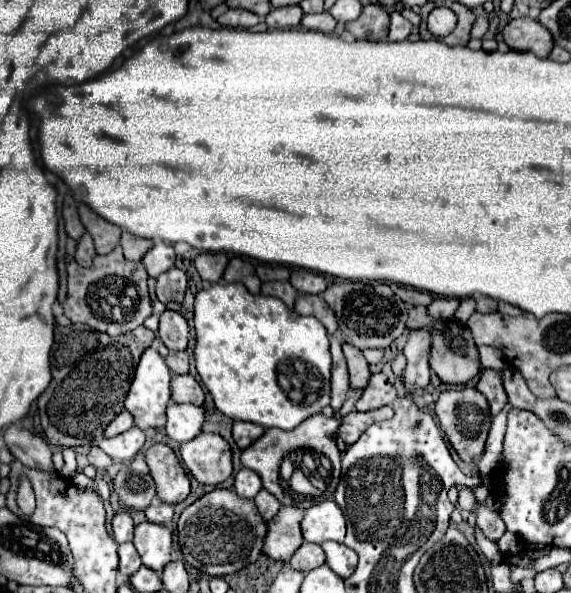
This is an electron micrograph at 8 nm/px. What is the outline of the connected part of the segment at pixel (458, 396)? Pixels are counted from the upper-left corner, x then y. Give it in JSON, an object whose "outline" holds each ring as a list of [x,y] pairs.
{"outline":[[[466,386],[462,390],[444,390],[444,392],[440,392],[440,398],[436,402],[434,412],[436,412],[438,420],[440,420],[440,426],[442,426],[444,434],[446,434],[446,438],[450,440],[452,448],[460,454],[460,458],[464,462],[472,462],[474,458],[482,456],[492,416],[488,412],[486,398],[476,388]]]}

